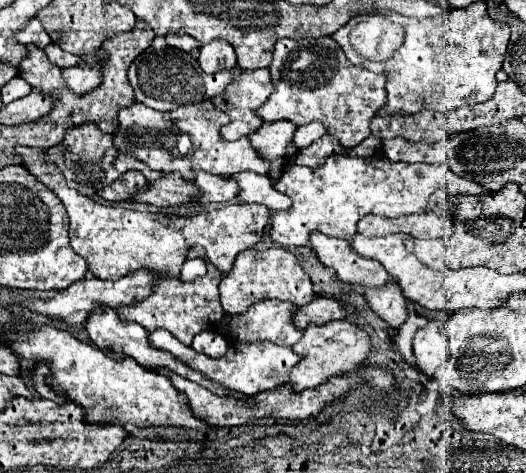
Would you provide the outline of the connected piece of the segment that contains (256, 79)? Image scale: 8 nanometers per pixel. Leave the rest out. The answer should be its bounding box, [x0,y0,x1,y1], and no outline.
[212,68,272,140]

